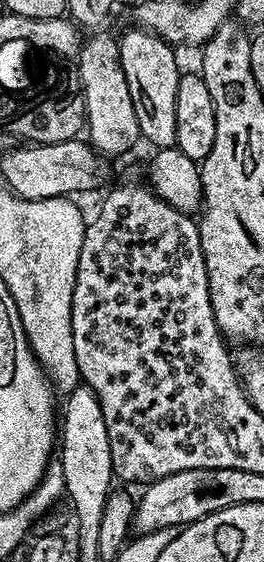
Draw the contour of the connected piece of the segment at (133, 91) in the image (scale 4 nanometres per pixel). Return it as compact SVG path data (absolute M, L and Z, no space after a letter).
M131 27L118 42L121 71L125 71L125 83L129 83L129 99L133 99L140 138L155 145L156 150L172 148L177 139L177 83L181 76L181 68L175 62L176 50L156 33L138 27Z

